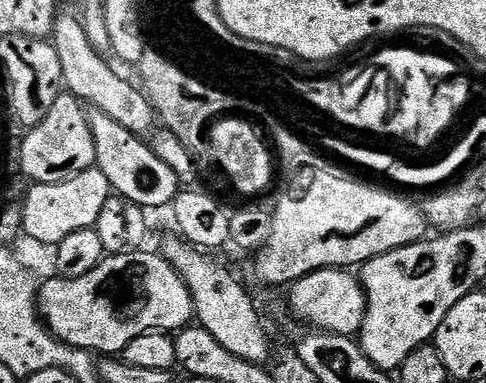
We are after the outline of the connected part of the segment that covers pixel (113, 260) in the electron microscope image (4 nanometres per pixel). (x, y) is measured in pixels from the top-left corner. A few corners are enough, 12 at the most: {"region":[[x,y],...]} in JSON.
{"region":[[157,252],[51,276],[38,312],[58,340],[120,355],[195,320]]}

